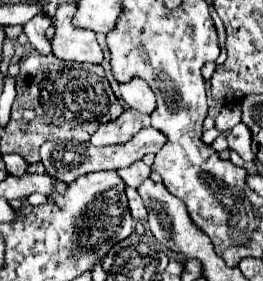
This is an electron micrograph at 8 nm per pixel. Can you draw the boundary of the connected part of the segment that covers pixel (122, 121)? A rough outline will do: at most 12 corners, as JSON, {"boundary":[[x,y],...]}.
{"boundary":[[124,110],[92,134],[92,144],[126,144],[142,120]]}

